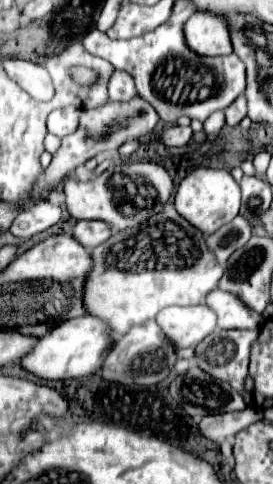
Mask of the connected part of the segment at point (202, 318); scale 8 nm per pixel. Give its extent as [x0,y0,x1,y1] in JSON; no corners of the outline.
[156,305,216,347]

